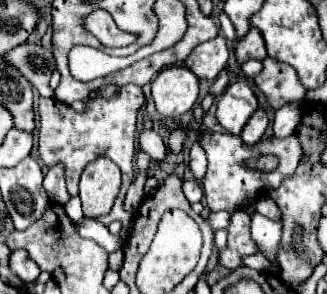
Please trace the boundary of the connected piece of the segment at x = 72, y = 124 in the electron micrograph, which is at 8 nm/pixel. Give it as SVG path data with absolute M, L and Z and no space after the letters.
M125 85L119 87L115 97L111 99L91 99L87 111L77 113L73 107L59 103L57 99L41 99L39 101L39 155L41 159L51 167L57 161L63 161L67 165L65 177L67 177L67 189L71 195L75 195L75 185L79 183L79 175L83 173L83 167L97 159L99 155L109 157L123 175L121 191L117 195L117 207L109 215L97 218L98 221L108 226L111 221L119 219L125 227L131 227L133 215L123 209L125 193L135 179L135 121L139 115L139 109L143 107L145 97L139 85Z

